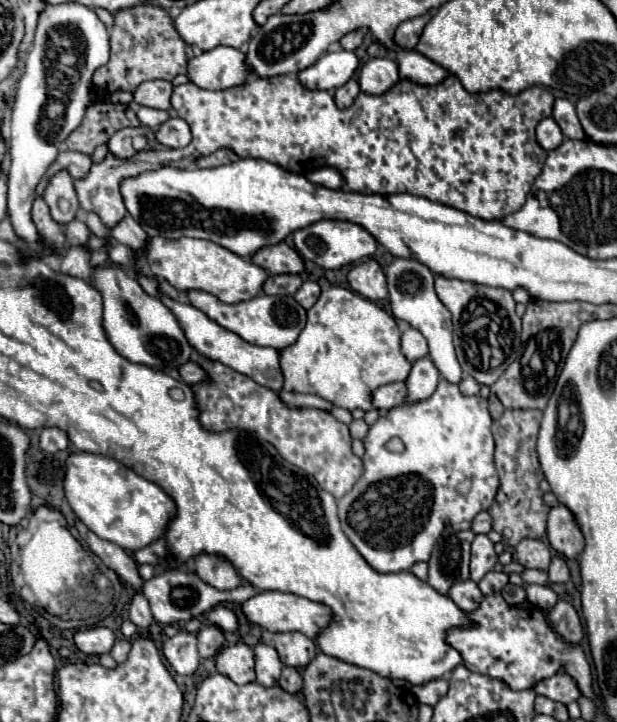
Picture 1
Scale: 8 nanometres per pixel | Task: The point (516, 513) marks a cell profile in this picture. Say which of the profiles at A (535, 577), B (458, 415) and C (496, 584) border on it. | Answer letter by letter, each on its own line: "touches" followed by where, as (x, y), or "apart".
A: apart
B: touches (494, 465)
C: apart

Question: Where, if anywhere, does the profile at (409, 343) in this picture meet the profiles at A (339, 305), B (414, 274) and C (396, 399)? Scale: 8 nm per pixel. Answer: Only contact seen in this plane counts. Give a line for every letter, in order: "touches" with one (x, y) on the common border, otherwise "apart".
A: touches (401, 350)
B: touches (422, 336)
C: apart

